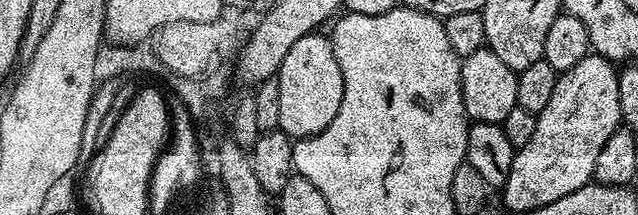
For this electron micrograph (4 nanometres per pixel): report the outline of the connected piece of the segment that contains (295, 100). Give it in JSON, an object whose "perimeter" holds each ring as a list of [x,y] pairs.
{"perimeter":[[[313,32],[302,36],[282,60],[278,80],[278,129],[293,140],[313,138],[338,116],[342,104],[342,70],[334,60],[332,39],[323,33]]]}

